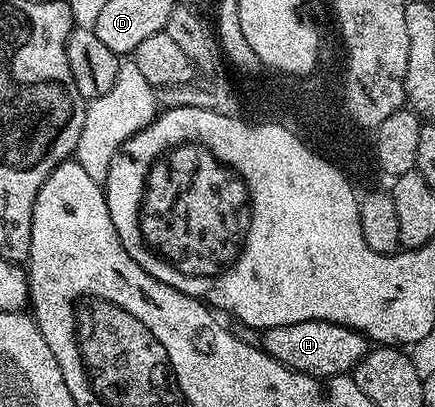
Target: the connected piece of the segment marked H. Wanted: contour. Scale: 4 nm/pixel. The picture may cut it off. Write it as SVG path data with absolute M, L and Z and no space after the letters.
M325 320L294 322L290 326L265 328L262 340L263 336L262 347L266 354L270 354L270 358L282 362L294 372L317 378L351 373L356 363L370 350L369 341L361 332Z

